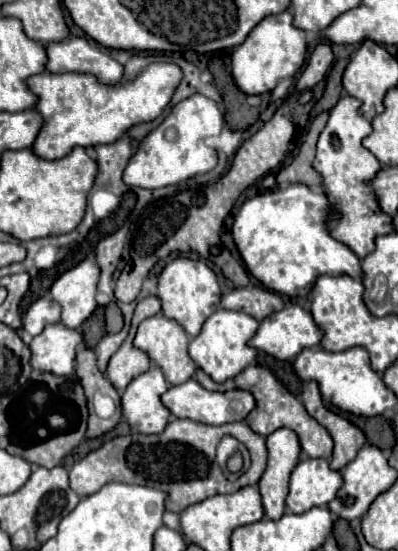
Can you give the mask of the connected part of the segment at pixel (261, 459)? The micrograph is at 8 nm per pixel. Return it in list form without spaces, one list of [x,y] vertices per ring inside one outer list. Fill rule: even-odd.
[[[171,418],[163,434],[155,434],[155,436],[129,434],[105,442],[99,450],[89,452],[83,460],[79,460],[69,470],[69,482],[71,488],[81,498],[97,492],[97,488],[103,488],[109,482],[125,482],[125,484],[141,484],[141,486],[157,488],[167,492],[167,498],[173,504],[181,506],[181,508],[169,508],[171,512],[179,514],[189,504],[197,504],[209,496],[215,496],[221,492],[223,486],[227,486],[225,474],[215,462],[217,444],[227,434],[241,436],[241,442],[245,442],[251,454],[251,468],[247,470],[247,486],[257,484],[257,480],[265,470],[265,460],[267,460],[267,448],[263,436],[255,434],[245,422],[207,426],[207,424],[181,420],[181,418]]]

